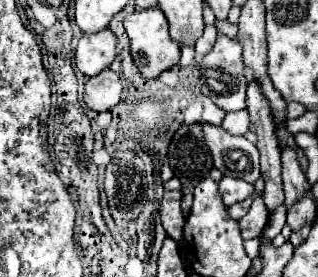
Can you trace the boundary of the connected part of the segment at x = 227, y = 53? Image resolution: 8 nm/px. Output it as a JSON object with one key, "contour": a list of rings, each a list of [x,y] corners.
{"contour":[[[217,34],[217,42],[211,52],[207,52],[201,60],[201,78],[199,90],[203,96],[211,98],[225,112],[235,112],[245,108],[245,90],[247,80],[243,76],[243,60],[241,60],[241,44],[235,38],[227,38],[225,34]]]}

